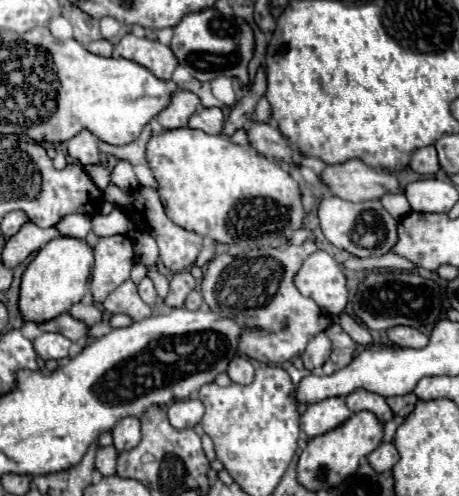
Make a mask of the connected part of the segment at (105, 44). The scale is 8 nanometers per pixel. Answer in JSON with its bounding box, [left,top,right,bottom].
[86,41,112,57]

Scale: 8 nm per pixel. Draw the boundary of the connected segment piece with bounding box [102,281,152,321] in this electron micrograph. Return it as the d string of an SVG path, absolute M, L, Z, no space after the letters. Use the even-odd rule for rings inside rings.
M132 281L122 283L116 291L112 291L106 297L106 301L102 305L110 313L124 313L124 315L128 315L132 321L142 321L142 319L152 315L152 309L140 299L140 295L136 291L136 285Z

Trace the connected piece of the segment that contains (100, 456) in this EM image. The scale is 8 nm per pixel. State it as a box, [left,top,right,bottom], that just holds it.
[96,445,116,475]

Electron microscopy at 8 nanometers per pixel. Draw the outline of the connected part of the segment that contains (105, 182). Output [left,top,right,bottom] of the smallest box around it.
[84,165,110,191]

